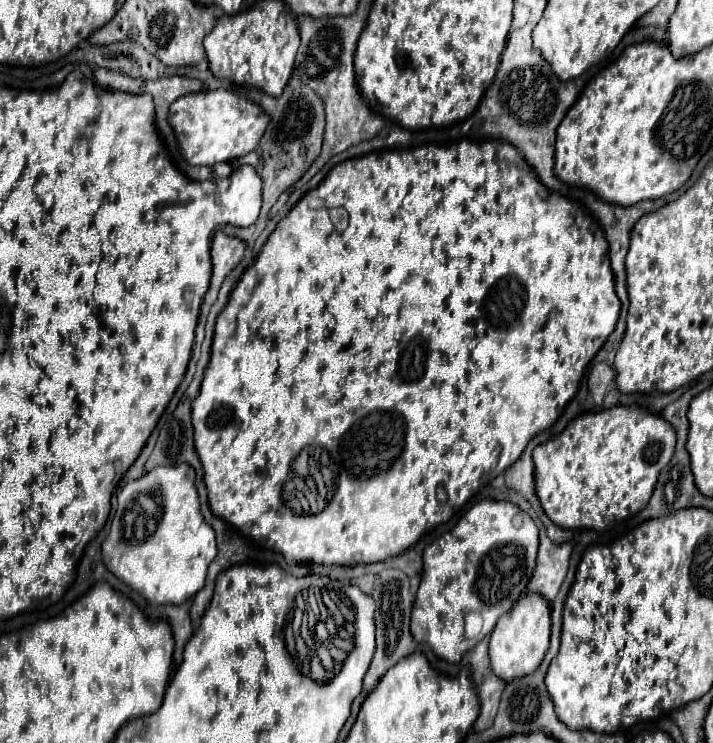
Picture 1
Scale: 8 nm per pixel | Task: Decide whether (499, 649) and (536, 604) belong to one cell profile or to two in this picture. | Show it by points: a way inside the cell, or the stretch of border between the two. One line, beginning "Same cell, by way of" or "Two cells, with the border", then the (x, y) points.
Same cell, by way of (509, 657)

